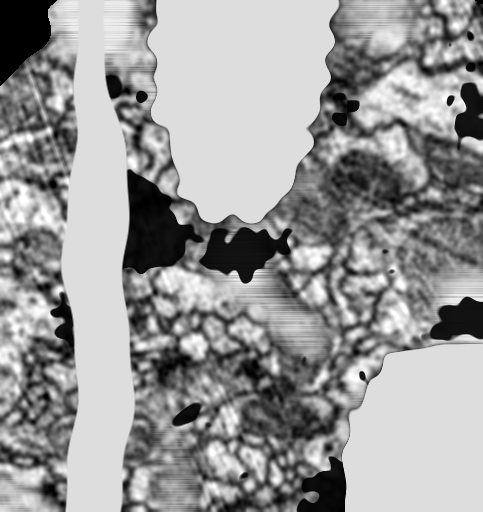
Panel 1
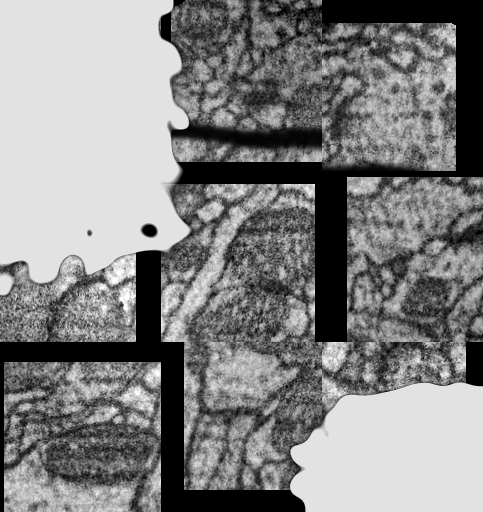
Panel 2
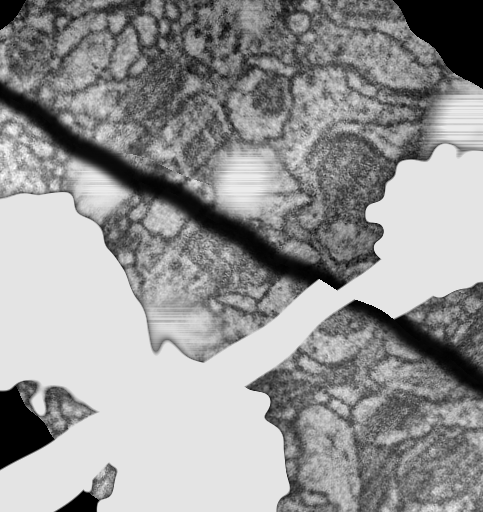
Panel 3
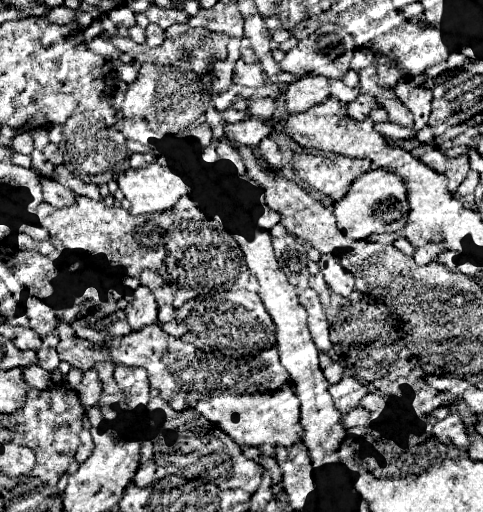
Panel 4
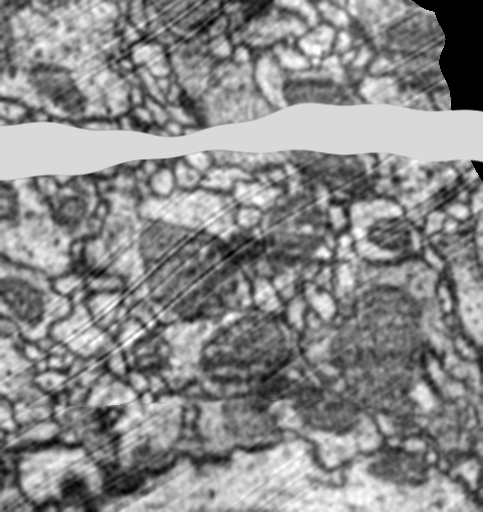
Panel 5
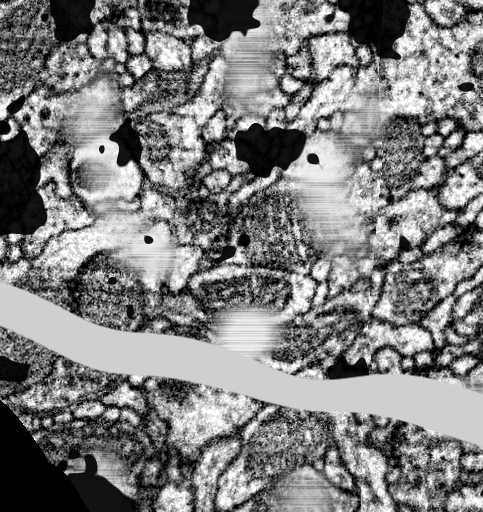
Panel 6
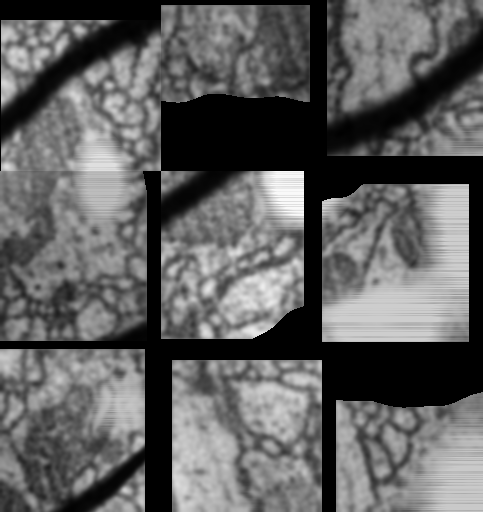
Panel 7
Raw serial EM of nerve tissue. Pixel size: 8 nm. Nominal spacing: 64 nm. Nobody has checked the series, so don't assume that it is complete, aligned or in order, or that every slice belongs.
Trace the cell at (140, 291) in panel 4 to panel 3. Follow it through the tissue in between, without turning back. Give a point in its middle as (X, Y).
(238, 324)

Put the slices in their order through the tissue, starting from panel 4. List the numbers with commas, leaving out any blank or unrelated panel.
4, 2, 6, 3, 1, 5, 7

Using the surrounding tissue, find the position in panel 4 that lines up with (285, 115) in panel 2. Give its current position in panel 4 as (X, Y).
(204, 98)

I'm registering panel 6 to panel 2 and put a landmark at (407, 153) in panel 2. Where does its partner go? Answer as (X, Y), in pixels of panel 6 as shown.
(444, 98)

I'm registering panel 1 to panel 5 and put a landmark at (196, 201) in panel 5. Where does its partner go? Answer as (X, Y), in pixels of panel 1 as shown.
(206, 300)

